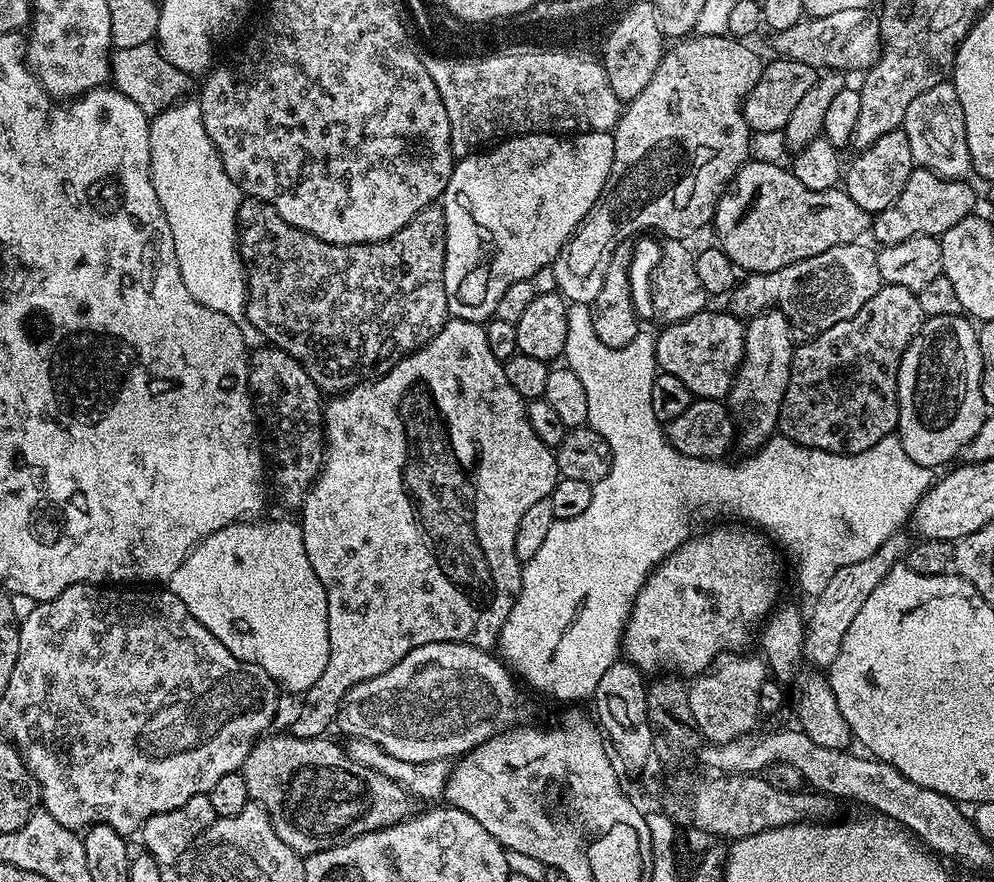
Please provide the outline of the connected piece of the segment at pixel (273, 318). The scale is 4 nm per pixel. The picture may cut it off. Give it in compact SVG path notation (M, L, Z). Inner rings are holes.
M244 198L240 202L240 209L236 216L236 239L239 245L240 259L244 261L244 273L248 276L248 320L260 333L265 341L273 348L281 348L286 354L293 356L299 364L310 374L310 378L319 386L321 393L339 394L347 392L356 385L375 380L378 376L385 376L390 369L411 352L417 352L425 344L430 343L434 334L450 318L448 315L448 299L446 298L446 282L444 281L444 267L446 266L446 222L444 221L443 207L433 206L414 214L410 222L398 234L380 244L331 244L322 242L309 232L298 230L298 226L290 226L264 200Z

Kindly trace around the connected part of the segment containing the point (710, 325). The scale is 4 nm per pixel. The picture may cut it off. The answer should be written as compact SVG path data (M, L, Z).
M705 310L677 324L661 327L656 341L656 363L659 371L674 374L702 400L724 400L732 390L732 381L744 357L745 321L731 311Z

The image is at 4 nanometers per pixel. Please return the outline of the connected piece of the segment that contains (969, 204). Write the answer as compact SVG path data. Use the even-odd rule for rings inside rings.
M913 167L910 178L906 178L906 186L902 186L902 194L898 194L898 198L894 198L894 202L890 206L886 206L886 210L875 213L870 231L871 239L876 239L877 245L887 246L906 242L906 238L914 238L915 236L934 236L937 238L943 236L946 230L950 230L950 226L958 226L958 222L962 222L962 218L971 216L977 211L976 192L968 183L967 179L947 180L945 176L939 176L925 168Z

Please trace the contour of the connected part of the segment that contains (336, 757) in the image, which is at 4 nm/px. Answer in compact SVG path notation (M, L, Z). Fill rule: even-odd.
M272 735L261 736L246 754L242 769L246 790L266 809L278 838L301 857L342 846L362 834L408 819L408 793L386 774L354 762L341 745L339 748L334 741L319 736Z

